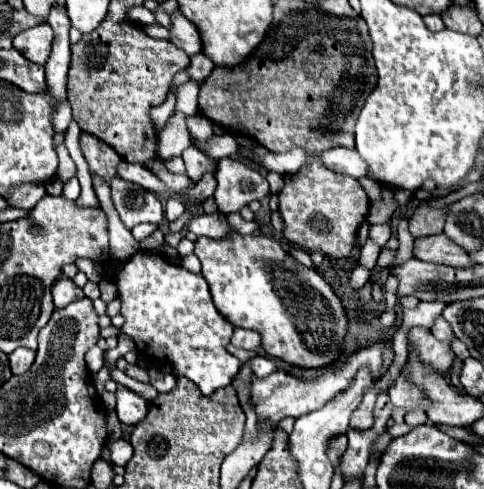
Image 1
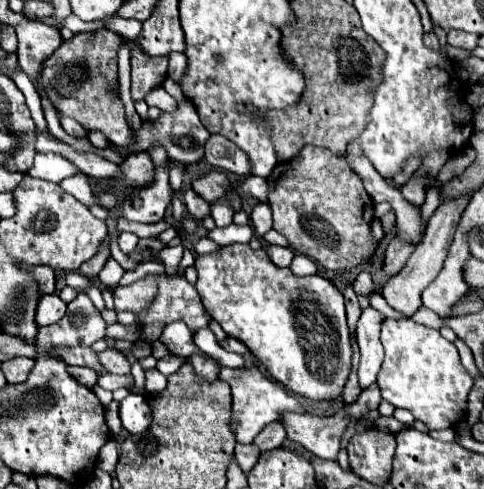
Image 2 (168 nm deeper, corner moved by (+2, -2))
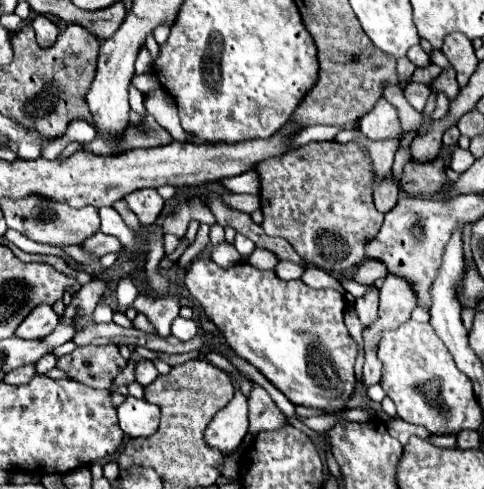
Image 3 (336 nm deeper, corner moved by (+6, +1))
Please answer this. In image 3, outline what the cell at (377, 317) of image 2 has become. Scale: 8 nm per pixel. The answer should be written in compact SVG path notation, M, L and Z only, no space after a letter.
M372 290L366 296L358 298L354 308L356 308L356 314L358 314L360 322L364 324L364 328L370 328L372 322L378 320L378 290Z

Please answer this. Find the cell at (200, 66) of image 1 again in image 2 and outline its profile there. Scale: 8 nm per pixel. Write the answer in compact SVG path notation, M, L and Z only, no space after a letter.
M168 53L168 75L176 83L180 83L184 71L186 71L186 57L184 57L184 53Z

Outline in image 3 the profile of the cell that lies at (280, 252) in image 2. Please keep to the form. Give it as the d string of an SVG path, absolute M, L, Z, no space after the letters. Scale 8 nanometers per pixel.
M256 248L256 250L250 254L248 264L256 266L256 268L260 268L260 270L272 270L272 268L276 268L278 258L276 258L274 252L268 252L268 250L264 250L264 248Z

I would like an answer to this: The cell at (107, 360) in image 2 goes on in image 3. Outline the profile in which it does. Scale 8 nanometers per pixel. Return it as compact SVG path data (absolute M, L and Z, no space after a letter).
M80 346L58 360L58 368L90 388L110 388L112 380L126 366L118 346Z

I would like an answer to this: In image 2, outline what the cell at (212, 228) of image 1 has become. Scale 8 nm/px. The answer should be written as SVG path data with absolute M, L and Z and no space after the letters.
M228 225L222 229L214 229L208 233L208 239L212 239L218 245L234 245L234 243L250 243L250 239L254 237L254 229L250 225L238 227L238 225Z

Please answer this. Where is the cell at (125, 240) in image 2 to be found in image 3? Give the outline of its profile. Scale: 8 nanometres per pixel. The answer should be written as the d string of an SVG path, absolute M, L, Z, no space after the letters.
M96 232L96 236L88 238L82 246L84 246L86 252L92 252L96 256L104 256L108 252L122 252L120 240L116 236L108 236L108 234L102 234L102 232Z

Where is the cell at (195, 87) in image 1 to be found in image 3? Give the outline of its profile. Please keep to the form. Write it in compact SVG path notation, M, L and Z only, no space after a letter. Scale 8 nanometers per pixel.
M154 188L136 190L128 196L124 196L124 200L142 224L154 224L158 214L162 212L162 206L164 206L164 198Z

